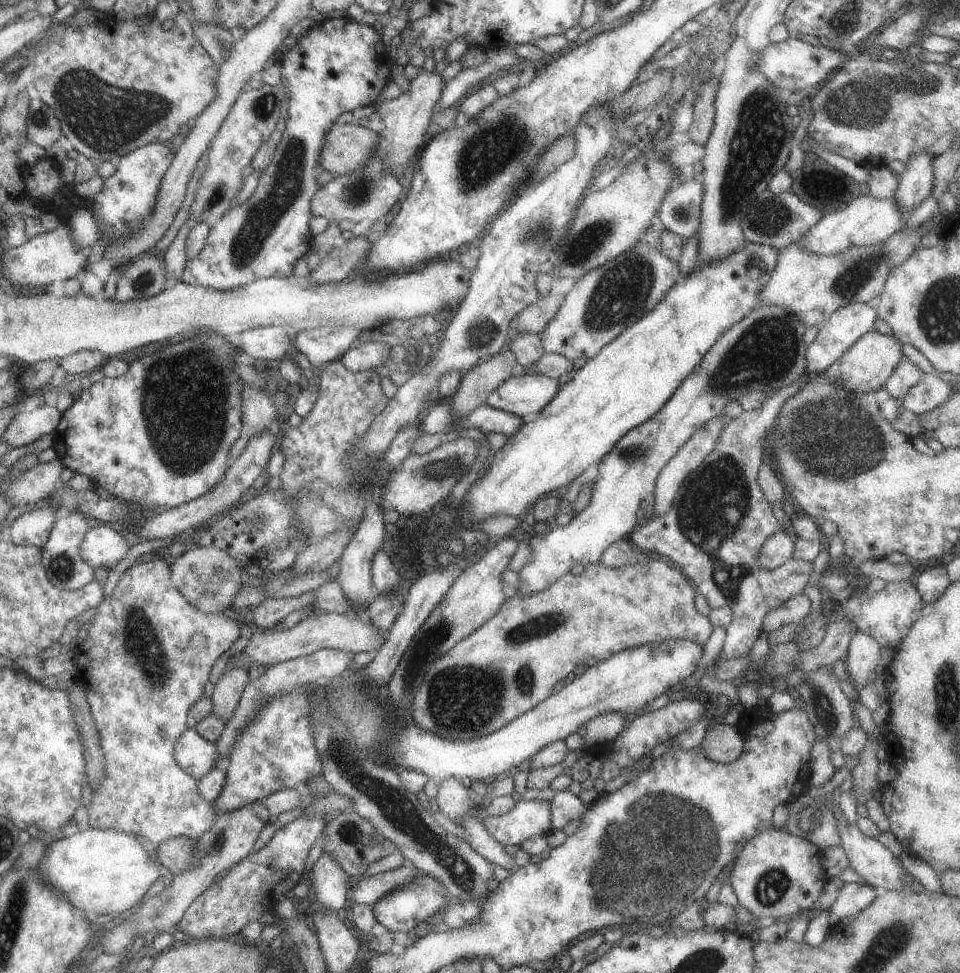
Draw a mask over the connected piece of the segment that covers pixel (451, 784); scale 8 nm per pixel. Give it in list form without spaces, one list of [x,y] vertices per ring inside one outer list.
[[[445,778],[437,782],[437,806],[439,812],[449,816],[455,824],[469,814],[471,802],[467,796],[467,784],[455,780],[455,778]]]

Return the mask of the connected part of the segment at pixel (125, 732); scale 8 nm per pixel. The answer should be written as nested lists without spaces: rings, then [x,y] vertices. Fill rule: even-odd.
[[[153,556],[153,560],[147,562],[135,562],[133,566],[129,566],[121,578],[117,580],[117,584],[113,586],[113,590],[103,596],[103,600],[95,606],[95,614],[89,620],[89,624],[85,626],[87,630],[87,638],[83,642],[83,648],[75,654],[75,682],[81,684],[83,692],[87,694],[87,702],[89,702],[89,714],[91,720],[95,724],[95,730],[99,734],[99,746],[101,746],[101,754],[103,754],[103,778],[97,784],[91,784],[91,796],[89,802],[85,802],[85,810],[87,810],[87,828],[101,828],[101,830],[115,830],[115,832],[127,832],[127,834],[135,834],[139,838],[143,838],[145,842],[151,842],[153,846],[159,846],[161,842],[167,842],[169,838],[191,838],[191,840],[199,840],[213,824],[217,818],[217,808],[213,806],[213,802],[207,802],[199,796],[199,780],[195,780],[193,776],[189,776],[175,760],[175,744],[179,742],[179,736],[189,728],[187,726],[187,712],[191,708],[191,704],[195,704],[201,696],[203,696],[203,686],[209,680],[209,670],[215,664],[215,660],[229,650],[229,646],[239,638],[239,622],[229,622],[223,616],[207,616],[201,614],[199,610],[195,610],[193,606],[189,606],[189,602],[179,594],[179,590],[171,584],[169,578],[169,566],[165,556]]]

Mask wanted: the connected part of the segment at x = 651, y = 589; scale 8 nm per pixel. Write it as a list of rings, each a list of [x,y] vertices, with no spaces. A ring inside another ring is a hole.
[[[651,556],[649,562],[627,564],[621,568],[607,568],[603,564],[585,566],[581,574],[565,574],[545,590],[523,596],[515,592],[503,602],[497,614],[471,632],[467,638],[439,656],[423,674],[421,688],[411,700],[413,722],[447,740],[475,740],[491,732],[501,730],[507,722],[533,710],[545,702],[553,686],[563,680],[573,668],[595,666],[621,650],[635,650],[637,646],[655,646],[667,640],[691,640],[705,644],[713,632],[713,624],[707,616],[701,616],[693,606],[693,594],[689,580],[681,570],[671,566],[663,558]]]

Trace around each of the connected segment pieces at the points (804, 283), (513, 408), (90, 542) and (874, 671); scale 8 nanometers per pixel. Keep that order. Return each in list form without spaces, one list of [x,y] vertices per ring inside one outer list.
[[[799,238],[779,250],[775,270],[759,294],[759,304],[783,306],[785,310],[797,314],[807,328],[819,328],[821,322],[847,304],[873,304],[893,270],[885,254],[885,246],[887,240],[877,246],[847,246],[843,252],[821,256],[809,252],[803,238]]]
[[[513,374],[499,388],[487,394],[485,404],[515,414],[519,418],[533,418],[559,392],[559,380],[541,374]]]
[[[107,524],[89,528],[79,542],[79,556],[91,568],[105,568],[107,572],[117,566],[117,562],[131,548],[131,540],[113,532]]]
[[[853,632],[847,654],[843,656],[845,672],[853,688],[865,686],[869,680],[875,680],[875,676],[879,676],[879,650],[881,644],[875,638],[863,632]]]

